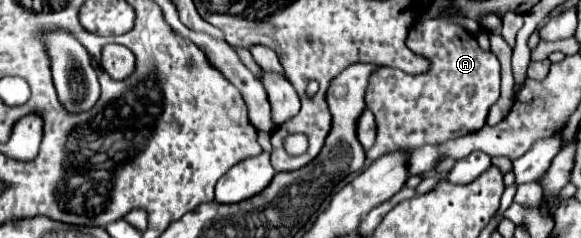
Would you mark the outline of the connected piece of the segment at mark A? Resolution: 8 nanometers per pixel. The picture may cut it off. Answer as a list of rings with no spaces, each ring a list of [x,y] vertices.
[[[424,20],[415,26],[409,32],[406,45],[414,53],[430,60],[430,70],[426,74],[406,74],[398,68],[378,68],[370,76],[366,102],[376,116],[378,134],[376,144],[366,152],[366,164],[396,150],[418,148],[424,144],[442,144],[450,138],[466,136],[474,130],[480,130],[486,124],[490,106],[500,96],[500,62],[492,50],[482,50],[476,38],[466,32],[466,28],[446,20]]]

